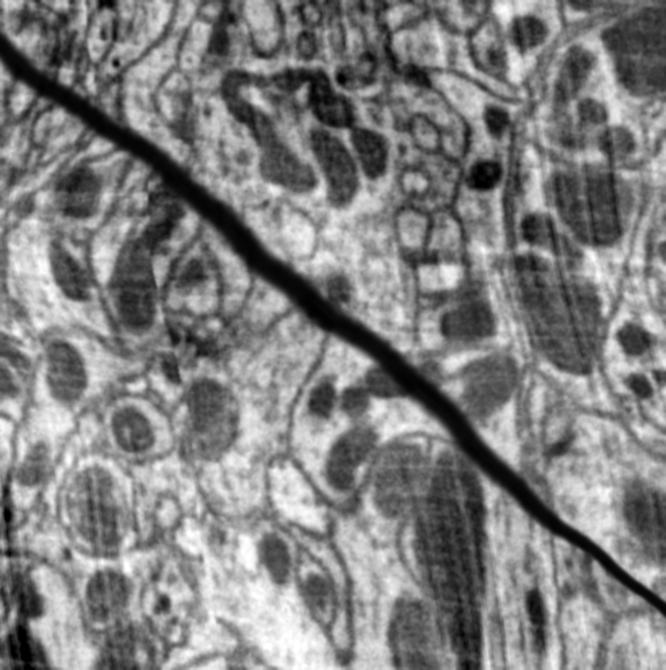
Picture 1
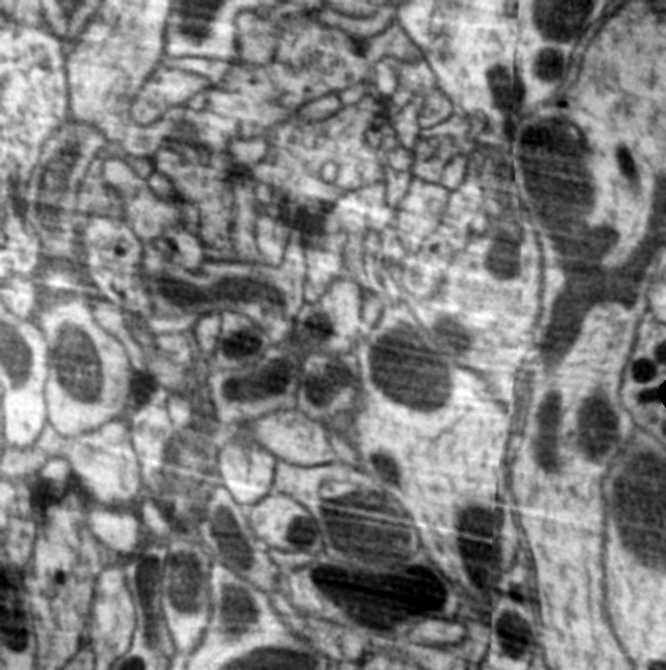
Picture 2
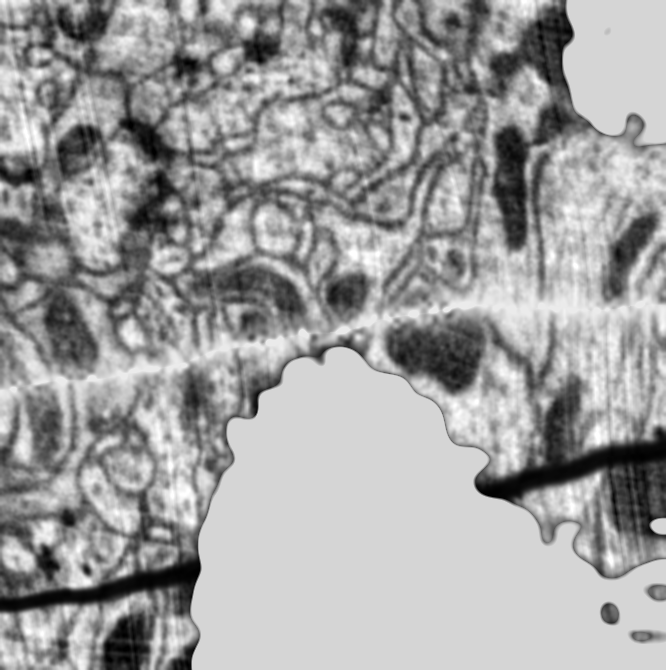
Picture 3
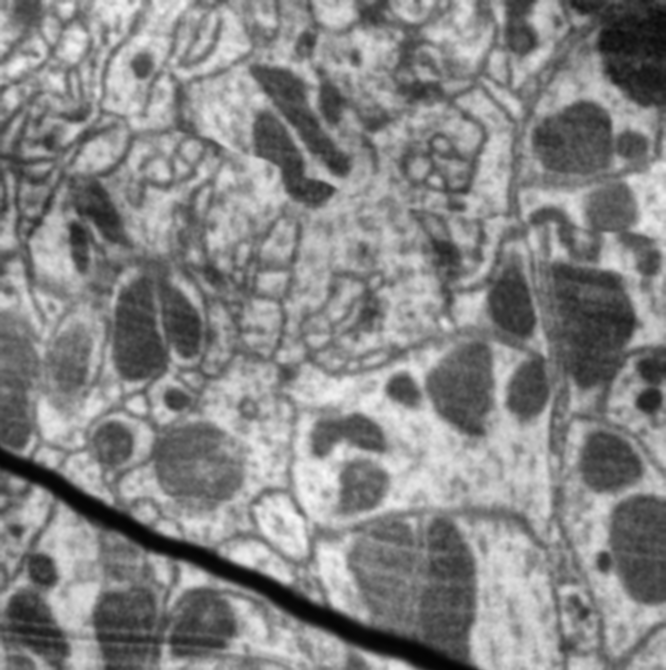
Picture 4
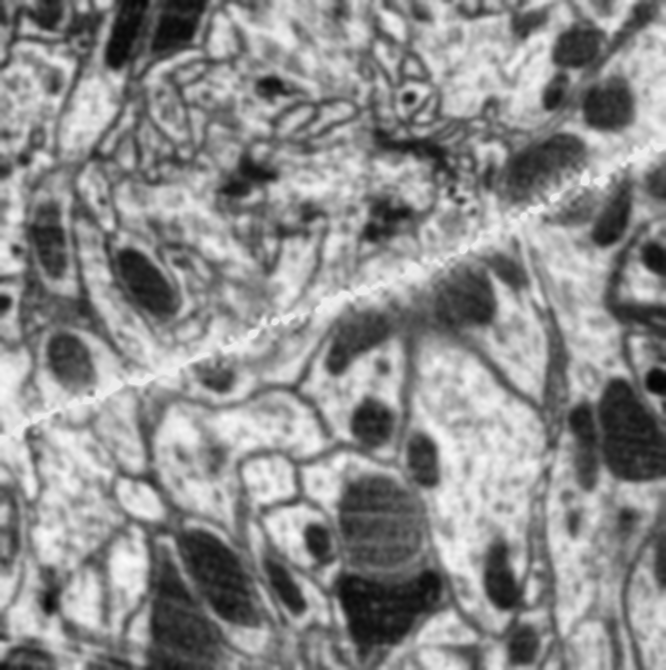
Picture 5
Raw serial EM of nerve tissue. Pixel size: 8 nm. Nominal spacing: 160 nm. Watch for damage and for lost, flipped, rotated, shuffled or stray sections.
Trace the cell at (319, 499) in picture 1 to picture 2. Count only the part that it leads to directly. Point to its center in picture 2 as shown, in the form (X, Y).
(247, 471)

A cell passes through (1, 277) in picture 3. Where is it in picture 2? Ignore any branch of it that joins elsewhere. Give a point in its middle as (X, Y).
(19, 292)

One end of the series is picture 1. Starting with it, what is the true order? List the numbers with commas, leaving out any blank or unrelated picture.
1, 4, 5, 2, 3

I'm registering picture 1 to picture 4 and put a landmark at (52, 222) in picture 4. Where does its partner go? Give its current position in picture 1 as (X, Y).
(31, 226)

